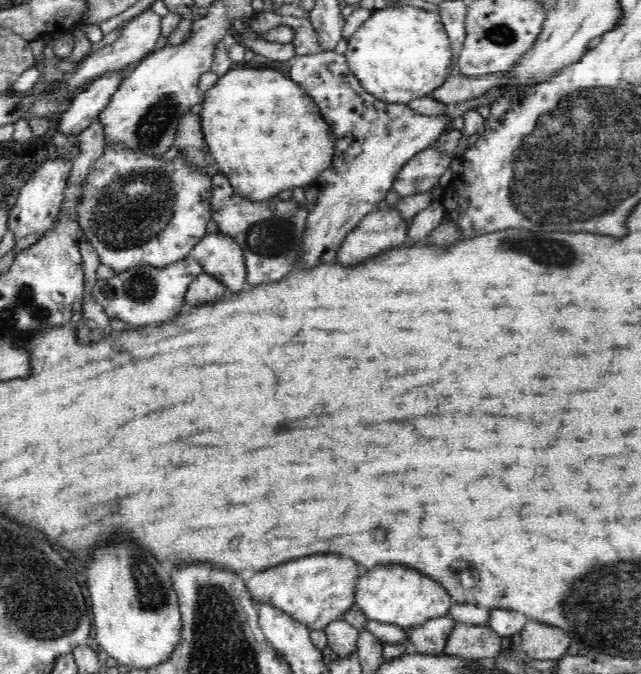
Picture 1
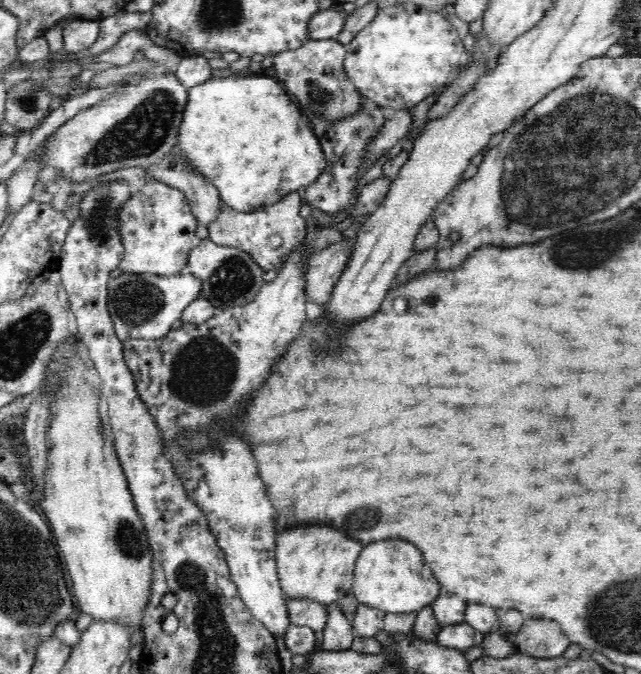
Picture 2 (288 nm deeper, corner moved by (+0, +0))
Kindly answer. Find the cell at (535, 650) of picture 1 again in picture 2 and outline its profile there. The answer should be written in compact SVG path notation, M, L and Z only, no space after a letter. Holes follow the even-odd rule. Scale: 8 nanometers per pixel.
M526 620L522 630L516 634L514 648L520 654L528 654L534 658L558 658L570 646L568 638L554 622L538 622Z

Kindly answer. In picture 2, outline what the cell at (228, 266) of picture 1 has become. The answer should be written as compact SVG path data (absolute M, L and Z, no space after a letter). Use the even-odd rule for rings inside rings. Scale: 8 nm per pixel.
M210 238L202 240L190 252L186 272L202 280L204 284L202 298L212 302L212 306L216 306L218 312L222 312L224 308L250 304L258 296L258 292L268 284L264 280L264 270L260 268L260 264L256 264L256 260L248 252L234 246L218 246Z

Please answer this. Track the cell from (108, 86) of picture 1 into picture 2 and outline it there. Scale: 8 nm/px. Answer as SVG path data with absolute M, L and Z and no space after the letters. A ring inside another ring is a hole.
M38 150L32 158L28 158L30 162L22 164L12 174L12 178L8 180L8 212L10 210L18 210L20 212L32 200L34 184L38 182L38 172L42 170L40 168L40 160L38 160L40 152L42 150Z

